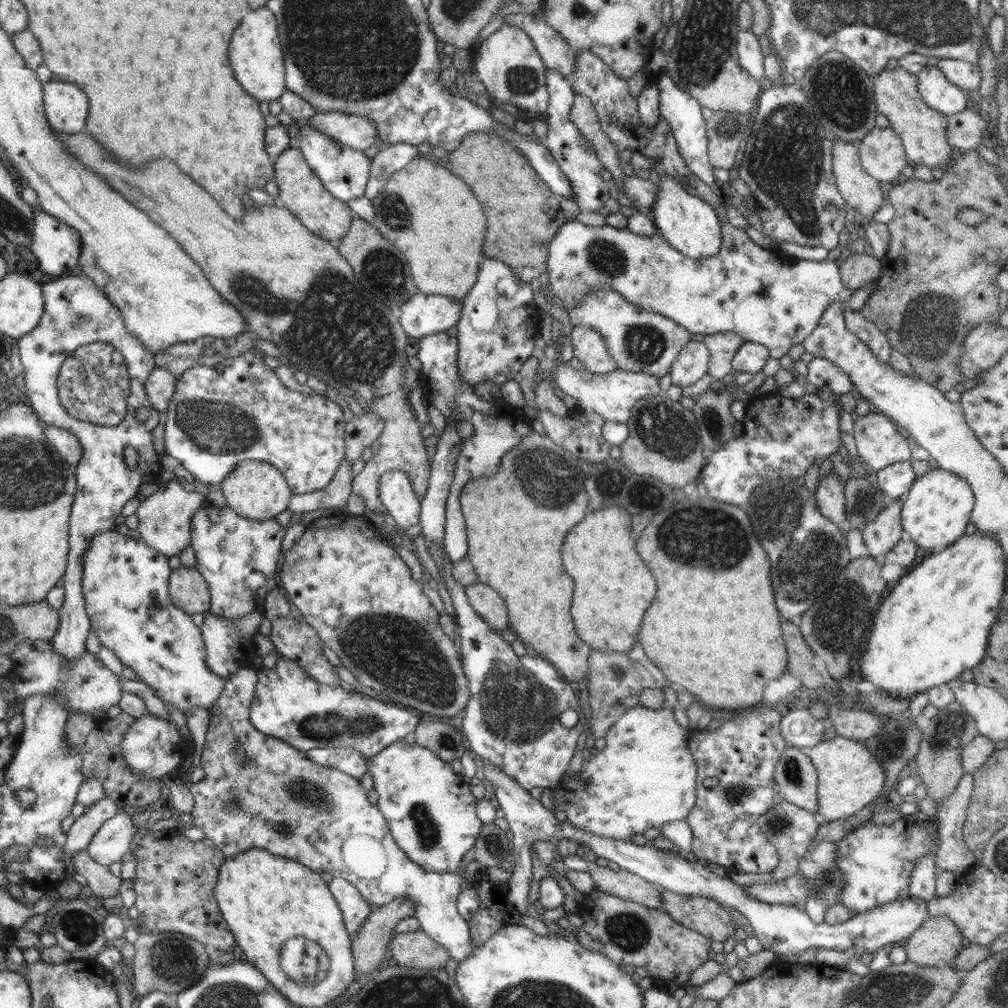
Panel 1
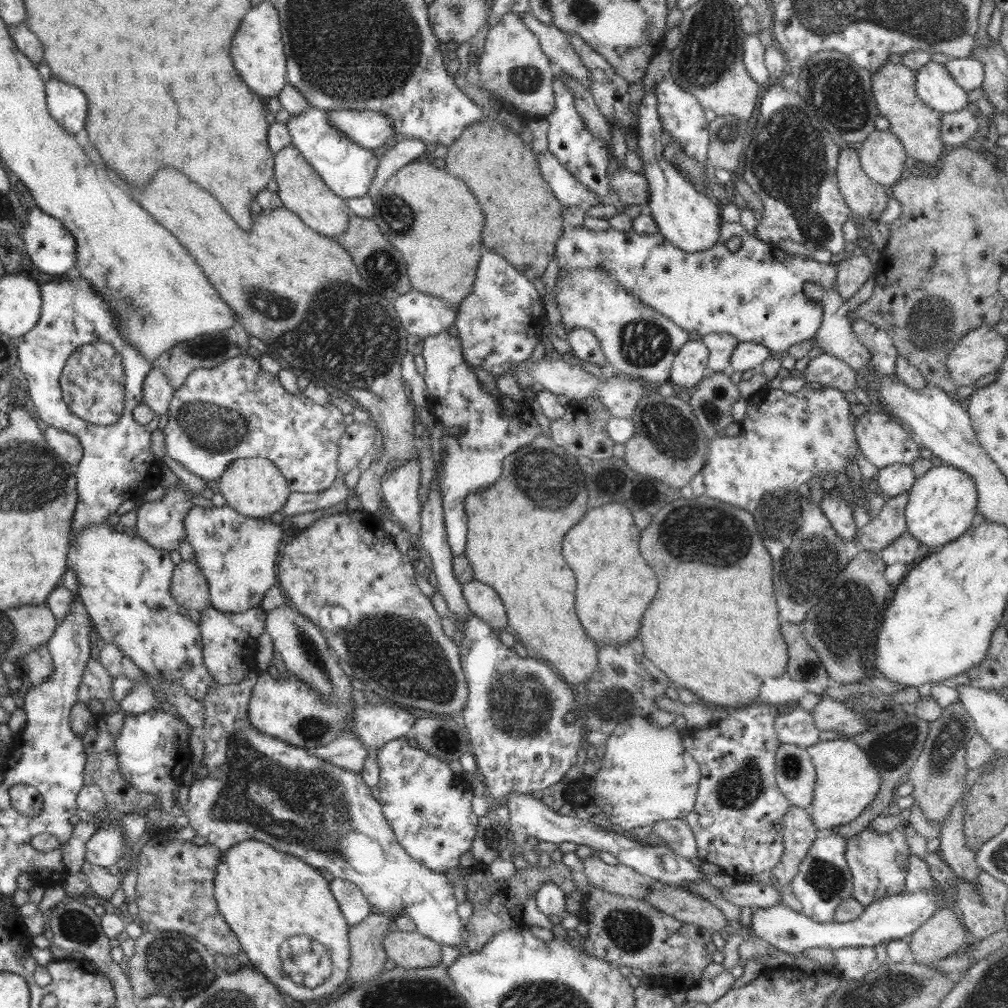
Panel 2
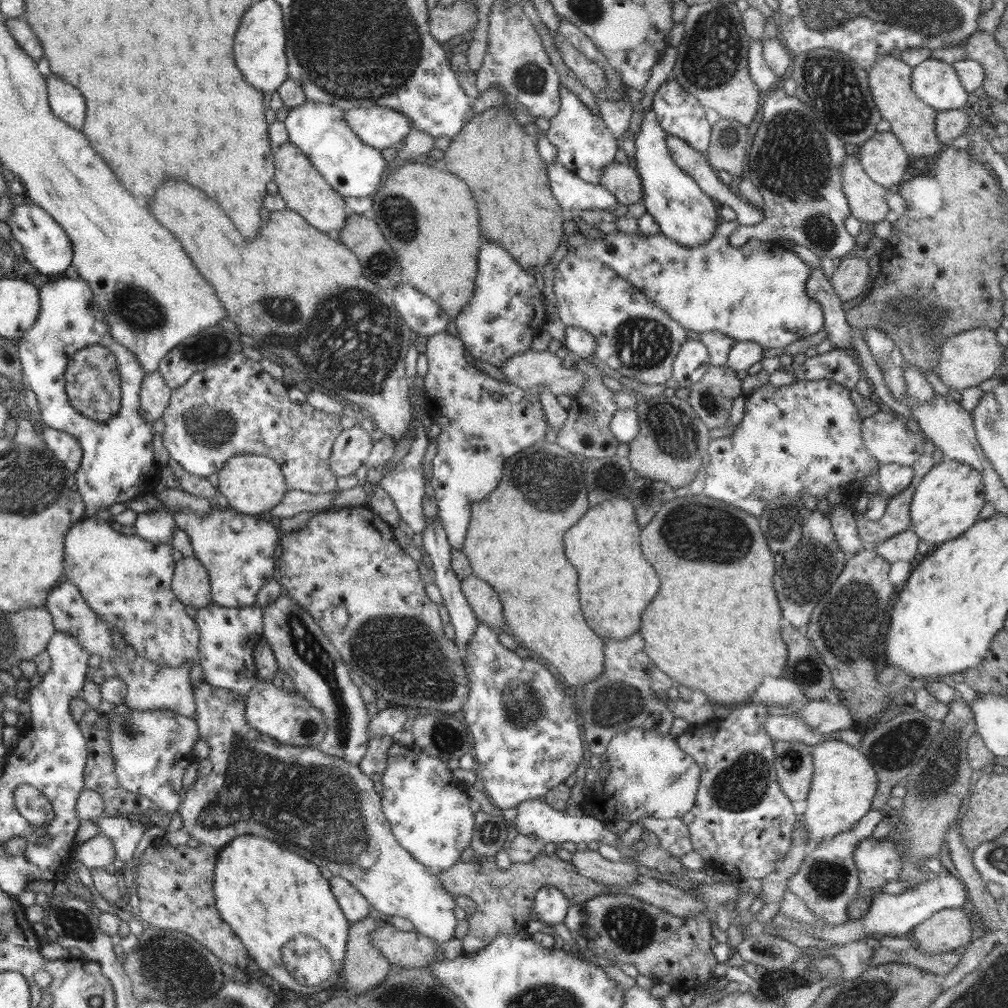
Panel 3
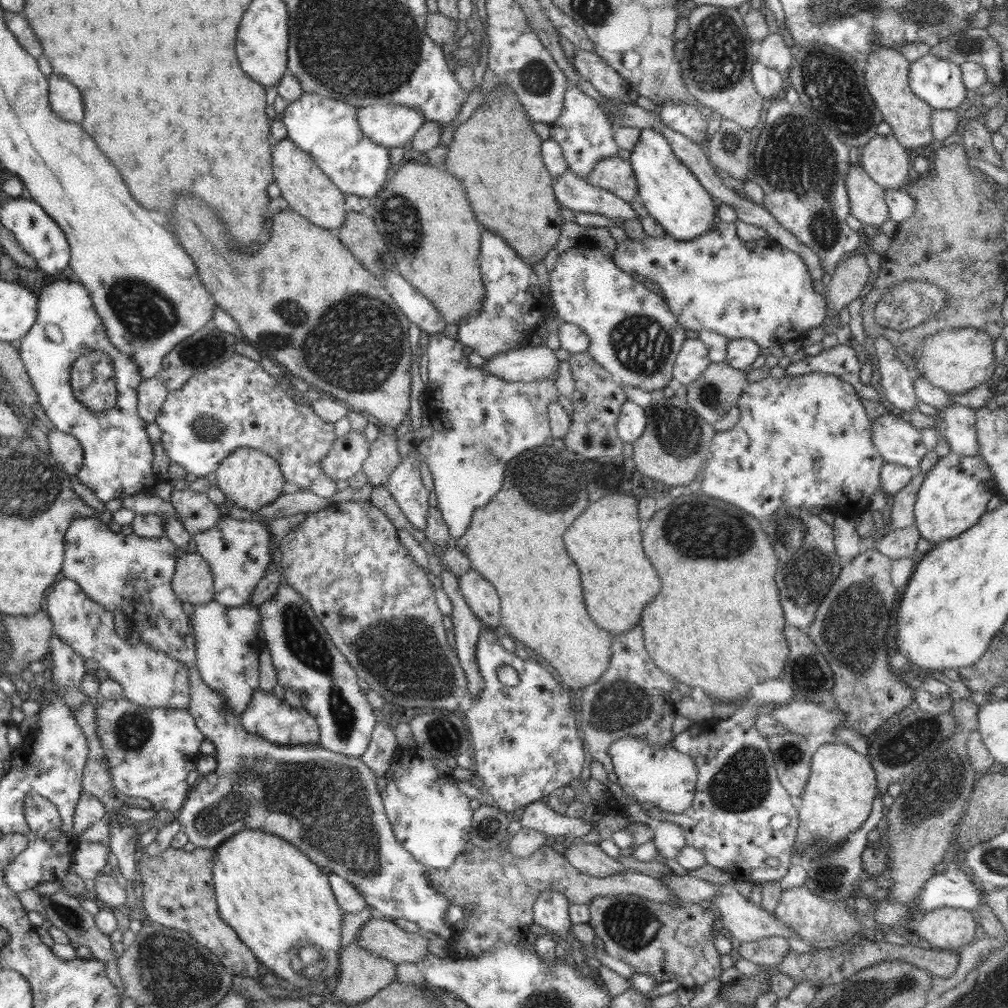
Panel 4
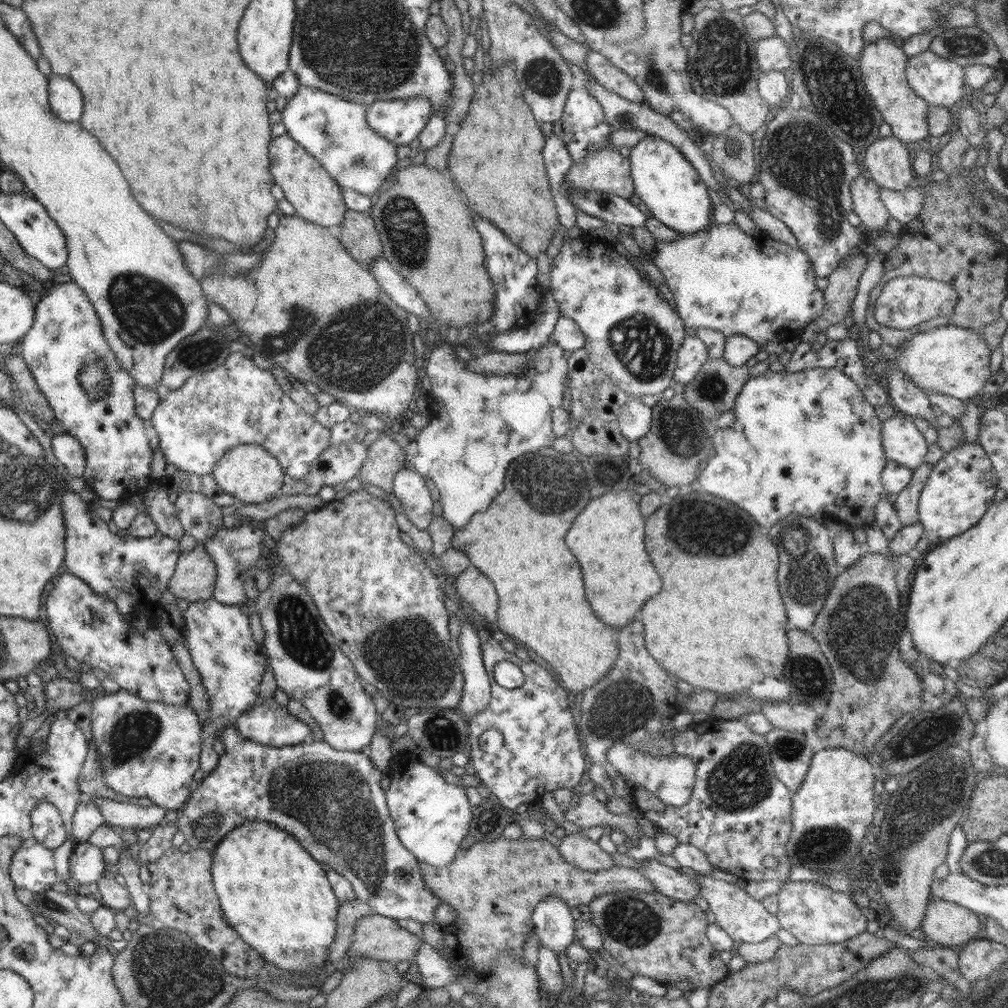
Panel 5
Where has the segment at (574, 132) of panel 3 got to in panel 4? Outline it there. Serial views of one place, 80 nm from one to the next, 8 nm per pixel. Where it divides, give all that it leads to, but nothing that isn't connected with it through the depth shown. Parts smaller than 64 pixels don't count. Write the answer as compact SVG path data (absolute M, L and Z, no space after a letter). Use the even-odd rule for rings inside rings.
M569 85L564 93L563 109L551 125L549 143L557 143L564 153L569 171L575 176L586 177L602 159L615 156L619 152L614 141L616 128L610 122L604 108L595 99L586 95L575 85Z

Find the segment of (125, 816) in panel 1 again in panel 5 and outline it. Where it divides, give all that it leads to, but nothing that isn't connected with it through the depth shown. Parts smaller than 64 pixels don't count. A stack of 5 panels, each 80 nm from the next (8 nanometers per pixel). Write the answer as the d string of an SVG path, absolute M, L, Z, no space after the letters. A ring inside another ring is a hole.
M89 842L75 846L69 862L70 876L82 884L83 891L91 882L98 882L108 874L103 859L103 850Z

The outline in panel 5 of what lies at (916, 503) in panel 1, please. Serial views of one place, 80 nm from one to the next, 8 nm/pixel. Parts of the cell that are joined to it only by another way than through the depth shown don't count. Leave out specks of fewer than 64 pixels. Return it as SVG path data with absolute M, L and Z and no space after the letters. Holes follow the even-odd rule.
M979 440L958 445L933 466L918 503L919 523L941 540L971 529L987 512L998 490L998 477Z

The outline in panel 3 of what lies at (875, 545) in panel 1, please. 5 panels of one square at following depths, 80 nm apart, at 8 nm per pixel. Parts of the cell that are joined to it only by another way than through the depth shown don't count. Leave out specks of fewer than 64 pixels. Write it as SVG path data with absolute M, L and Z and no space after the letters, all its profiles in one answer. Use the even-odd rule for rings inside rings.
M916 474L910 486L894 495L887 503L884 515L879 520L871 522L871 525L866 526L866 515L858 518L857 531L860 540L866 547L874 548L874 544L909 528L911 523L910 503L920 481L921 476Z

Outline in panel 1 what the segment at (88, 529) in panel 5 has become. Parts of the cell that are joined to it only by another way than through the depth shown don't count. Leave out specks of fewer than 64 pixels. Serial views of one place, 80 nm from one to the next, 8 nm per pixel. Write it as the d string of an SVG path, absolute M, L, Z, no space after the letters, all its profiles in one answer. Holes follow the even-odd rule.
M116 529L93 536L83 556L82 588L86 615L100 645L111 650L124 667L132 668L140 682L148 685L164 703L168 702L184 713L193 706L209 709L222 695L225 682L206 664L200 627L170 600L169 578L173 570L168 559L141 539L122 535Z

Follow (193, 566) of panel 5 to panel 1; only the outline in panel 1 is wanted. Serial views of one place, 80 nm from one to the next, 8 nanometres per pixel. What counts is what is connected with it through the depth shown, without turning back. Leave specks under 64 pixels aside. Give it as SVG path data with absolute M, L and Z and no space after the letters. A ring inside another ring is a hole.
M180 566L169 578L169 597L180 610L188 615L206 613L211 605L207 582L196 566Z

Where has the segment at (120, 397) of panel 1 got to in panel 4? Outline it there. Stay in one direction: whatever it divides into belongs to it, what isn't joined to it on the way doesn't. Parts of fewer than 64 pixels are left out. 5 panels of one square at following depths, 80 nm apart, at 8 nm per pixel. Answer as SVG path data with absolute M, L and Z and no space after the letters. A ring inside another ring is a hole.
M92 351L76 358L71 366L73 395L92 413L114 408L117 399L115 370L102 351Z

